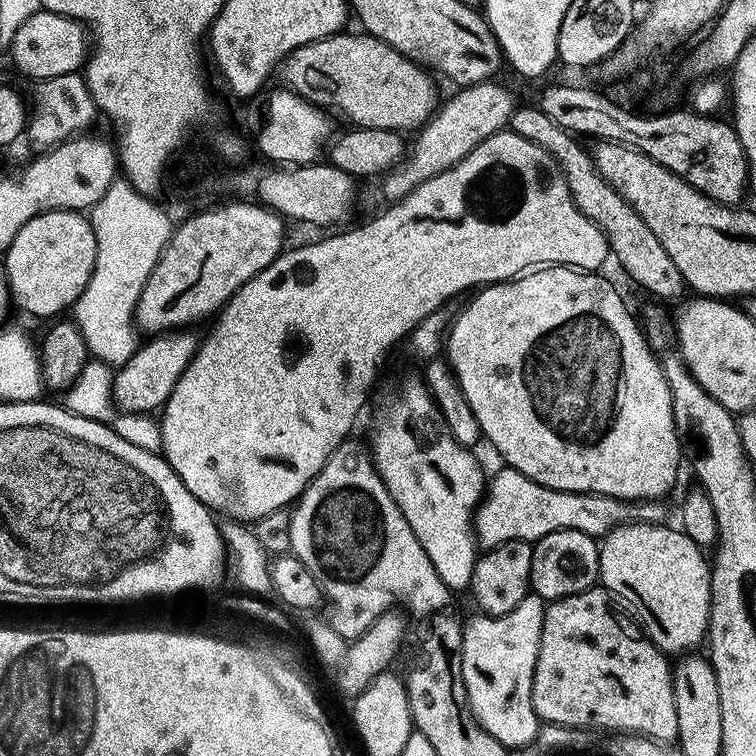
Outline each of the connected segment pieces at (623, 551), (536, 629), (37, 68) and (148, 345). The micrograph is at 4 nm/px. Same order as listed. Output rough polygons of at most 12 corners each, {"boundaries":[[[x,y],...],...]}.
{"boundaries":[[[679,527],[599,541],[598,580],[665,654],[705,643],[710,560]],[[546,601],[464,624],[475,723],[509,750],[542,727],[532,679]],[[41,10],[10,39],[16,68],[32,82],[77,71],[86,32]],[[192,330],[153,335],[115,369],[121,413],[163,409],[196,356]]]}

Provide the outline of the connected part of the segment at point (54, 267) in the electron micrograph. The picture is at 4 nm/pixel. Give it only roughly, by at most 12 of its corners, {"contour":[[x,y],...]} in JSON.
{"contour":[[53,208],[18,230],[2,271],[15,307],[59,317],[86,290],[96,233]]}

